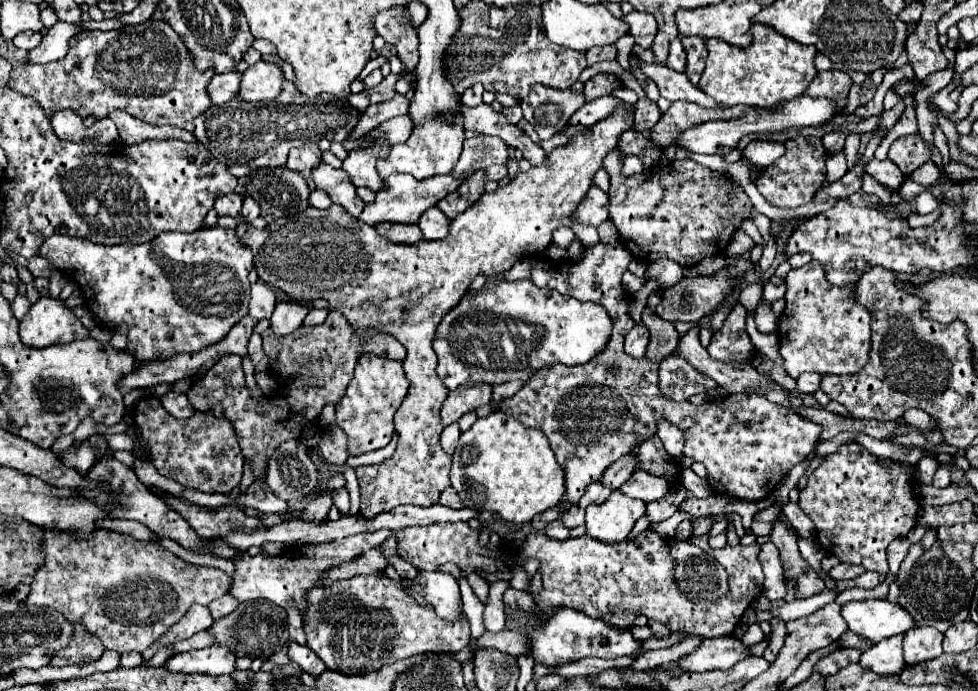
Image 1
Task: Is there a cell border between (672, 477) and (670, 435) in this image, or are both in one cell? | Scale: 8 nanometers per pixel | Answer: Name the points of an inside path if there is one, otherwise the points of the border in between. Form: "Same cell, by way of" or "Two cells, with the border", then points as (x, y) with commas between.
Two cells, with the border (656, 433), (657, 436), (660, 438), (660, 441), (663, 442), (664, 449), (667, 450), (667, 452), (673, 458), (681, 460)

